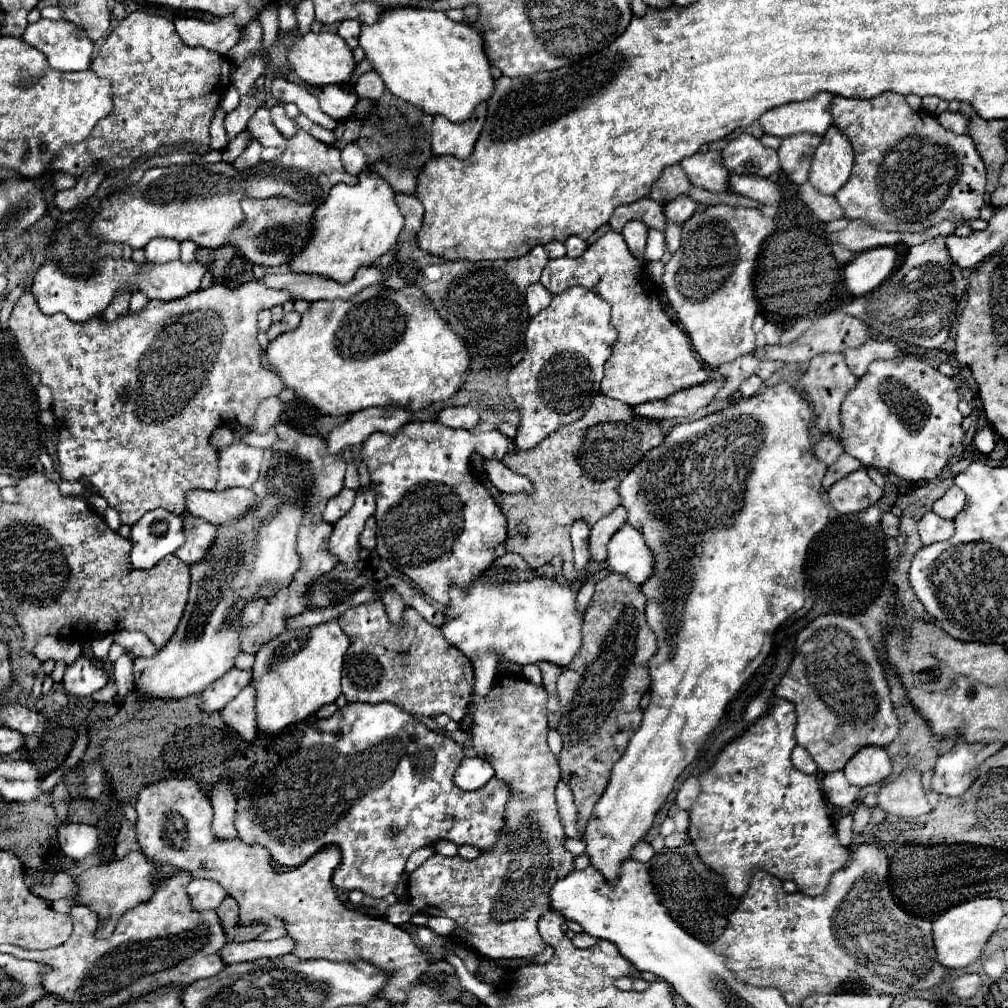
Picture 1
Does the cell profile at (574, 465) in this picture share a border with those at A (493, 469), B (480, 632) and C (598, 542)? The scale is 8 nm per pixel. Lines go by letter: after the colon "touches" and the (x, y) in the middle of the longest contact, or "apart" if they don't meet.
A: touches (521, 476)
B: touches (572, 545)
C: touches (607, 514)

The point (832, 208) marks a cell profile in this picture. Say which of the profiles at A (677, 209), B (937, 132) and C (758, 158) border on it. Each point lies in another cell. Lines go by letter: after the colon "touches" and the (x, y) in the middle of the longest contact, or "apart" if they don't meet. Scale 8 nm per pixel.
A: apart
B: touches (840, 205)
C: apart

